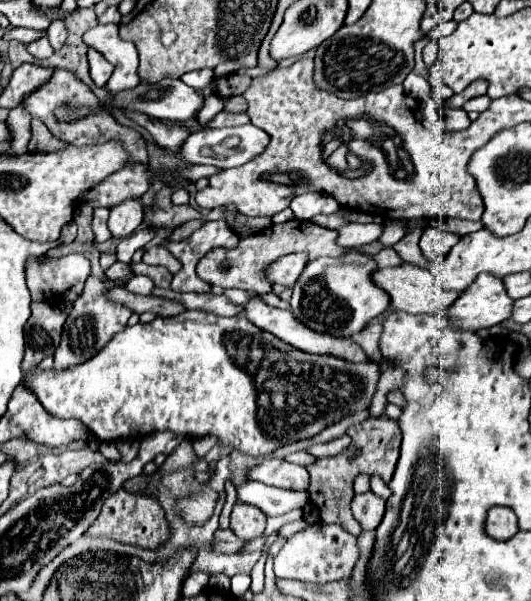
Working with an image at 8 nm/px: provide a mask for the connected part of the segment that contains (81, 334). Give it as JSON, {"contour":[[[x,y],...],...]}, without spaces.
{"contour":[[[90,276],[86,280],[84,294],[74,302],[74,310],[66,318],[60,346],[54,352],[54,370],[64,370],[64,368],[78,366],[78,364],[90,360],[98,350],[102,350],[102,346],[106,346],[106,342],[114,334],[118,334],[120,330],[124,330],[124,326],[126,326],[132,310],[124,308],[122,304],[108,302],[106,296],[104,296],[104,292],[110,286],[114,286],[114,284],[124,284],[124,280],[122,282],[102,282],[100,278],[94,278],[94,276]]]}

